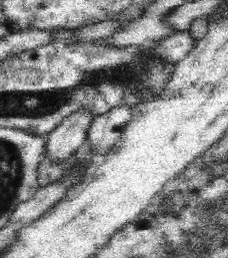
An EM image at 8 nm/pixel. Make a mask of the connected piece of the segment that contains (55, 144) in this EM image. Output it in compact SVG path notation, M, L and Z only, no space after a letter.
M82 106L66 116L49 134L44 155L53 161L69 158L87 141L89 126L96 116Z

